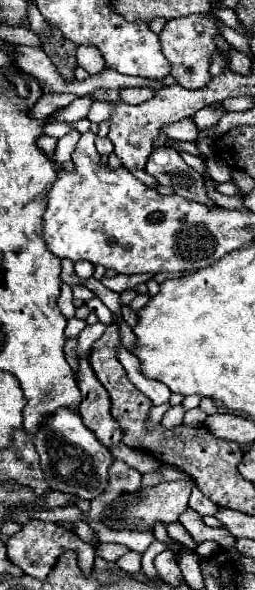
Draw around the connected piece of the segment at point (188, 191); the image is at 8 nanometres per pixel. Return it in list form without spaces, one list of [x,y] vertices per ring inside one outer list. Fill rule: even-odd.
[[[154,147],[146,163],[146,173],[152,175],[160,185],[172,187],[176,195],[182,195],[190,201],[198,201],[204,205],[214,205],[206,197],[204,177],[196,173],[192,167],[188,167],[180,153],[170,147]],[[160,159],[168,159],[168,163],[162,165]]]

